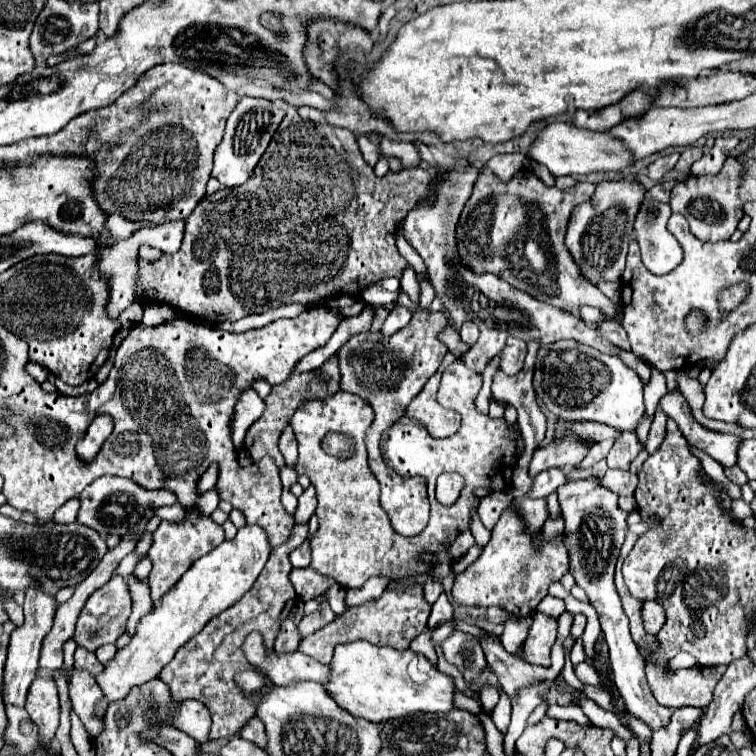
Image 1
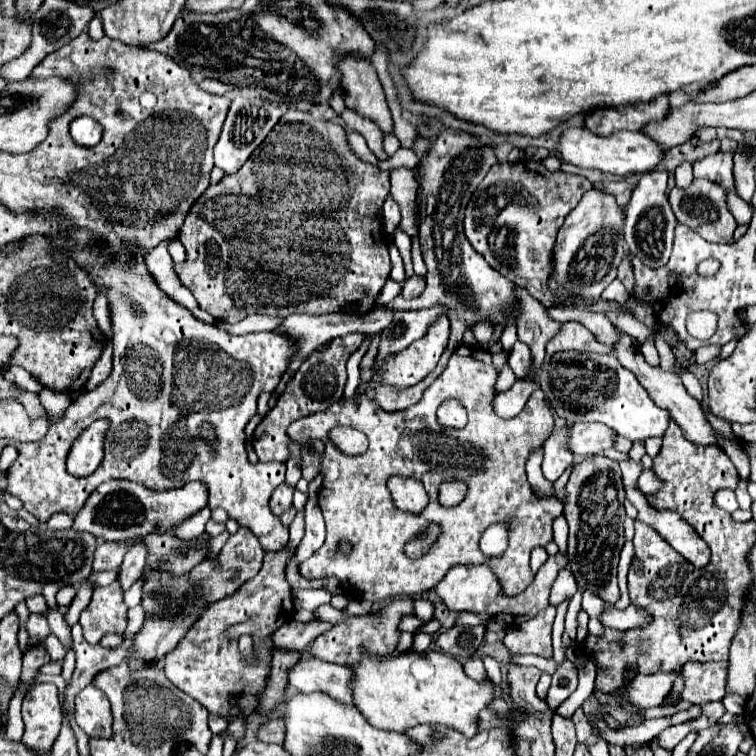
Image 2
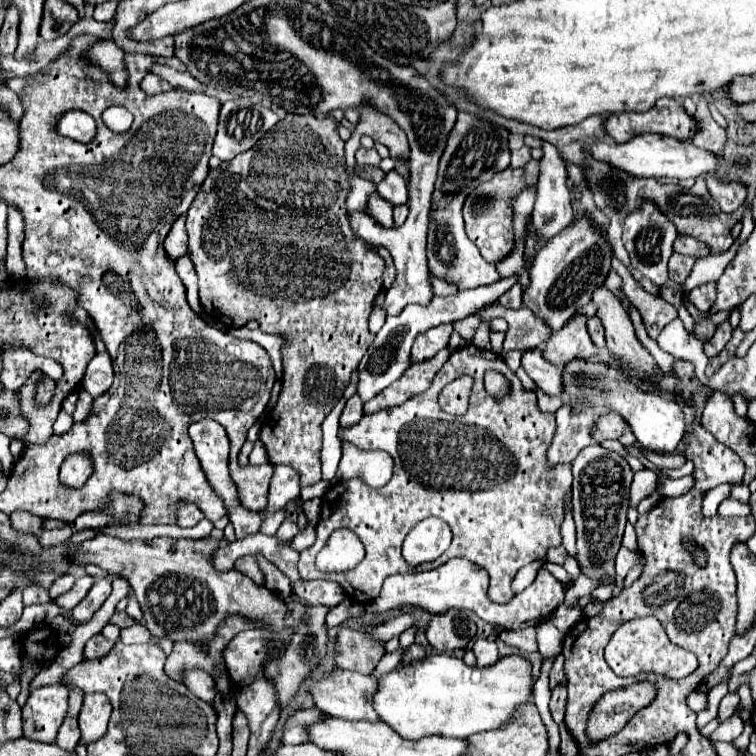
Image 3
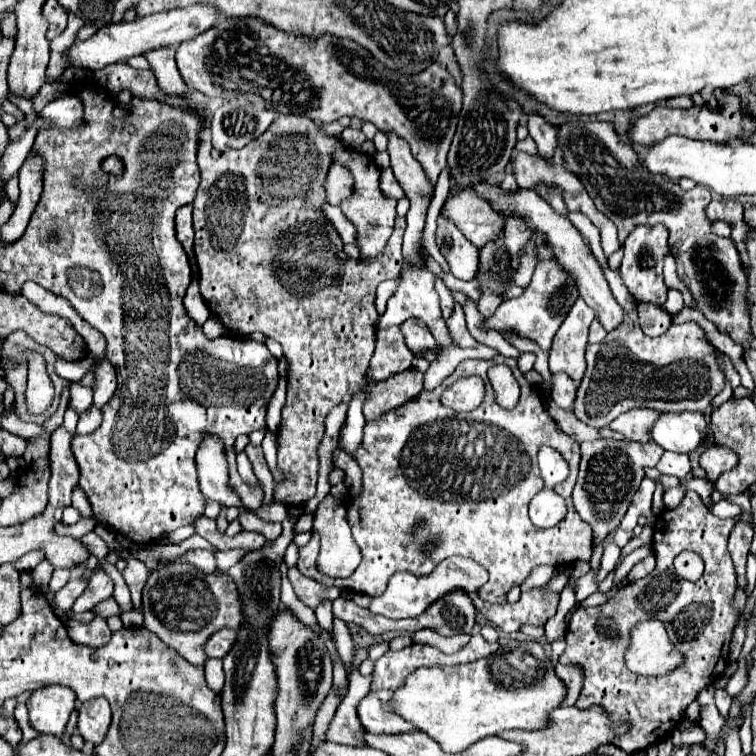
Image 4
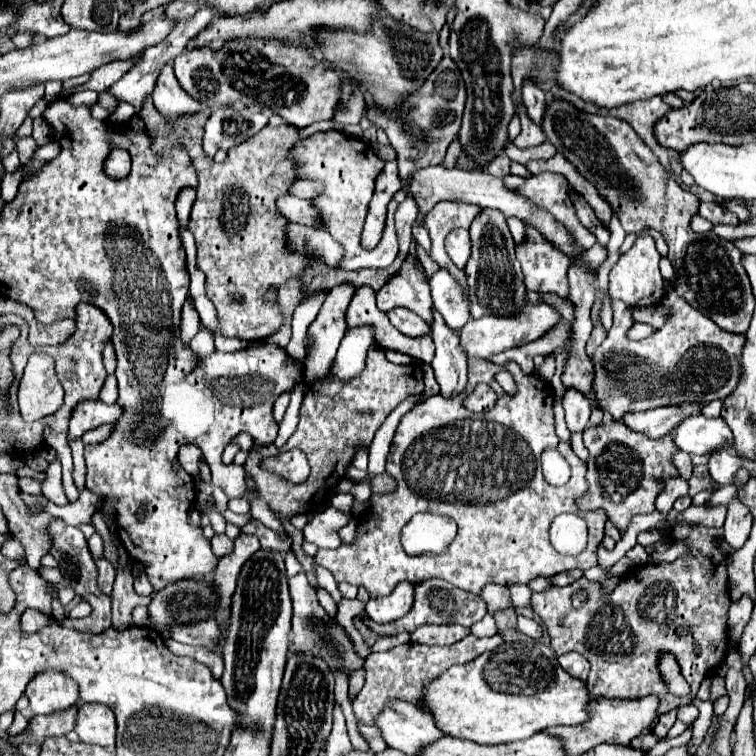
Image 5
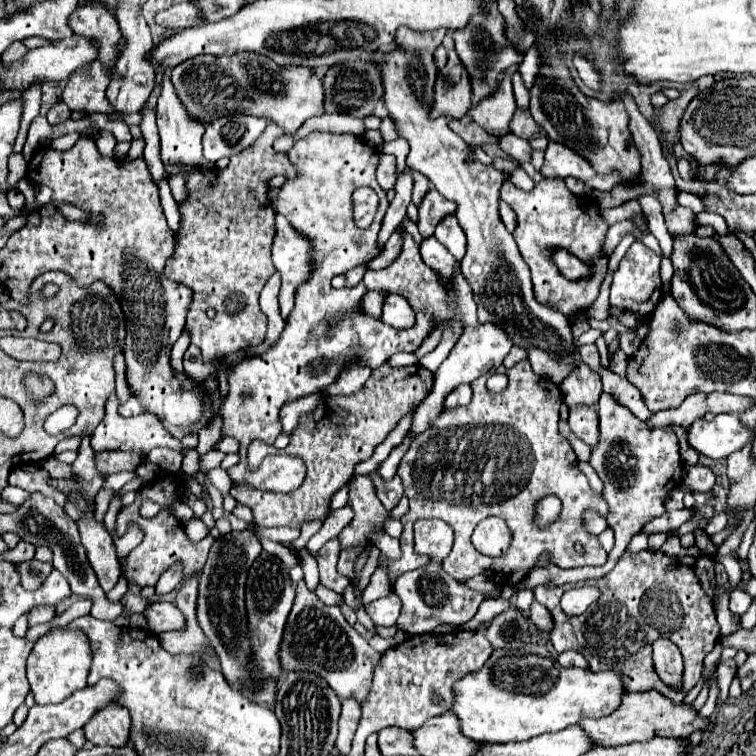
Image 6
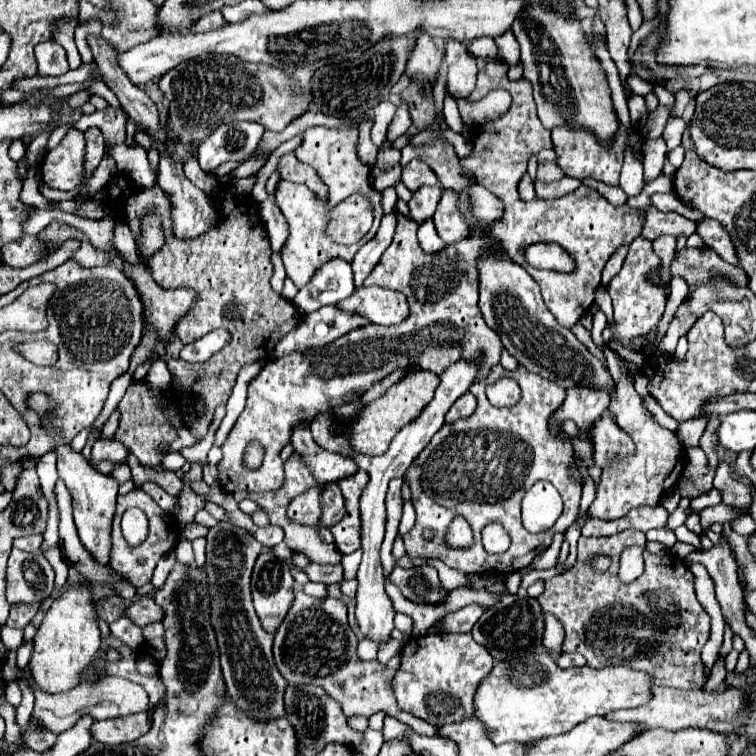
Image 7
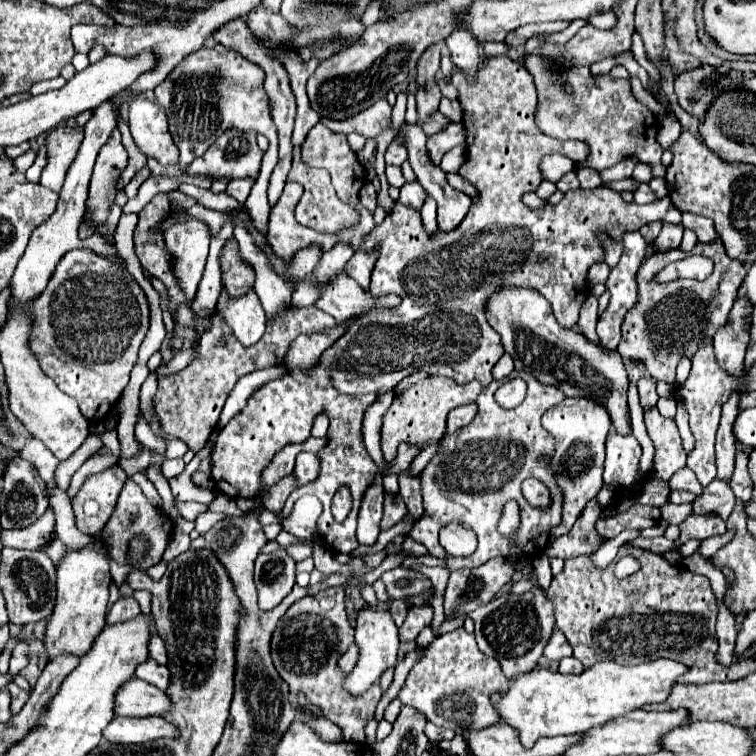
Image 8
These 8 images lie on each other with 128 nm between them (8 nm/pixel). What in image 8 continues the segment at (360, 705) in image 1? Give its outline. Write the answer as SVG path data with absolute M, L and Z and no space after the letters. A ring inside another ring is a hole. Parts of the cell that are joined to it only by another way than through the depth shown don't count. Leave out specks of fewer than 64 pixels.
M666 658L638 666L622 666L612 660L598 662L582 674L560 674L556 670L536 666L530 672L518 674L514 680L510 680L506 692L494 692L490 700L500 718L518 732L522 746L530 748L538 738L580 734L644 704L662 702L668 698L676 676L684 672L686 666Z

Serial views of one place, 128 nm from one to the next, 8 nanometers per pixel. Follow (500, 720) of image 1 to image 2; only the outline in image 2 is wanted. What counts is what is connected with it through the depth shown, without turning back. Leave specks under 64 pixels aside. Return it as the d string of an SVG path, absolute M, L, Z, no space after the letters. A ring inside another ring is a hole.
M486 656L486 658L482 658L484 660L484 666L486 666L486 672L488 672L488 678L490 678L490 682L494 684L494 694L496 694L496 698L502 698L504 694L502 694L502 674L500 674L500 668L498 668L498 664L496 664L496 660L494 658L490 658L490 656Z

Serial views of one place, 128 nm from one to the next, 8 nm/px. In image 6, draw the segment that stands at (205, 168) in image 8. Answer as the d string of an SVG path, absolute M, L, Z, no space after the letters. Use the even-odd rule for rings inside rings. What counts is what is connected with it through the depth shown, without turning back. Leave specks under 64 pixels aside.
M232 114L216 118L206 126L206 132L202 136L204 158L212 164L224 156L230 158L250 146L264 128L266 120L256 116Z

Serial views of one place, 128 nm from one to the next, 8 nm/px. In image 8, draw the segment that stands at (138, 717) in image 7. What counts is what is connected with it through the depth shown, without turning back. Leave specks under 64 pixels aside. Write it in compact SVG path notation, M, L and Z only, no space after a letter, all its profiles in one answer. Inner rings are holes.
M116 716L104 730L102 736L114 744L142 744L156 738L176 738L178 728L160 716L146 718L122 718Z

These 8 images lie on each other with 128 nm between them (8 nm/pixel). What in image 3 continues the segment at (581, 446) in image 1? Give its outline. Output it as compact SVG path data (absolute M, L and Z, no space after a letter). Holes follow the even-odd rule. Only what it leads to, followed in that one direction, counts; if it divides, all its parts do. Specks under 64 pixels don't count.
M606 414L600 416L596 426L592 428L592 440L596 444L602 444L604 440L618 440L622 442L632 442L634 444L634 436L630 434L630 430L626 430L626 422L622 422L620 418L614 418L614 414Z

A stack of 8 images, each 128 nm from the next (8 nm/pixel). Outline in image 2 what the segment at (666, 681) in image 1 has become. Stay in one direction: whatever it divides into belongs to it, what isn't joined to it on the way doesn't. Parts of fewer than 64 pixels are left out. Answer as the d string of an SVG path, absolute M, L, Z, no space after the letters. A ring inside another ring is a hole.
M728 662L685 663L682 667L684 688L680 692L680 700L686 700L690 704L722 700L726 686L726 666Z

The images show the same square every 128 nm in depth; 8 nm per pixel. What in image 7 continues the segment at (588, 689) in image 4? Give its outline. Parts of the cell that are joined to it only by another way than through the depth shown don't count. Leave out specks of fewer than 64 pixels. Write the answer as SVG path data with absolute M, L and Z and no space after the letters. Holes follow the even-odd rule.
M624 530L610 538L580 538L578 542L578 562L568 572L554 576L544 582L544 592L538 596L538 602L544 612L552 612L564 626L564 642L562 652L580 652L590 668L606 668L614 664L628 664L632 670L642 670L652 676L656 686L670 686L680 690L702 688L706 682L704 664L700 660L700 650L708 642L710 636L710 616L696 600L692 572L680 562L674 554L656 556L644 550L644 572L630 584L618 580L618 564L620 554L624 548L638 544L644 546L644 532L638 530ZM592 550L598 554L610 554L612 566L604 574L596 574L590 570L586 560L590 558Z

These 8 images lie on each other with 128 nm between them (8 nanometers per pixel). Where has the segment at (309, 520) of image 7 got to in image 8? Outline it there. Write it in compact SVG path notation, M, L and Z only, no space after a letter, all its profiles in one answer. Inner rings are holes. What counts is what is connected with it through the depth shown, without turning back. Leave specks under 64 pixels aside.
M508 56L490 58L486 66L478 72L478 84L466 86L466 78L462 74L452 76L452 84L458 88L460 104L464 110L464 126L468 132L466 144L468 154L466 162L460 166L458 174L468 180L472 186L478 188L478 202L472 204L468 216L462 220L462 224L452 230L450 234L438 232L436 238L430 238L422 230L420 214L414 214L412 208L394 204L388 218L372 232L366 244L362 244L360 250L380 246L380 258L372 270L372 282L370 292L372 294L402 294L404 302L398 310L384 310L382 314L368 314L366 318L356 318L354 326L334 344L330 346L318 360L318 366L312 370L300 370L290 368L286 370L278 380L272 380L258 388L244 406L242 412L238 412L222 430L219 431L214 452L211 453L211 475L214 484L218 484L218 490L224 492L230 498L254 498L262 488L262 470L272 462L274 454L282 450L292 442L304 442L308 438L308 432L312 428L314 416L326 414L330 420L328 430L328 446L318 452L322 458L320 476L316 482L310 482L290 494L284 506L284 516L292 514L292 506L302 494L314 494L324 510L318 518L318 530L324 536L326 544L336 550L350 554L356 550L356 516L362 502L362 496L376 474L376 464L368 456L364 444L362 444L362 416L364 410L374 402L374 398L380 392L392 390L402 378L412 374L414 370L424 370L426 374L442 374L448 378L454 378L458 384L468 384L472 380L478 380L482 386L488 386L492 382L492 368L504 354L502 342L498 340L498 334L488 326L486 316L482 314L482 306L498 286L526 286L536 288L540 294L546 296L550 302L554 316L560 326L572 328L578 322L578 312L586 300L588 294L588 270L590 266L604 260L604 246L598 238L598 234L610 236L614 242L622 242L622 236L626 232L640 230L644 224L654 222L662 218L672 206L670 198L662 198L650 206L640 206L636 202L624 202L622 196L614 190L576 190L566 192L562 202L558 204L546 204L540 210L530 210L526 204L522 204L524 192L534 192L536 186L542 182L540 176L540 160L546 154L560 152L568 156L574 162L584 162L588 150L584 142L578 140L554 140L540 132L540 128L534 122L538 96L536 86L530 76L530 72L510 60ZM340 486L348 486L354 498L354 506L348 514L348 518L342 524L336 524L330 514L330 502L334 492Z

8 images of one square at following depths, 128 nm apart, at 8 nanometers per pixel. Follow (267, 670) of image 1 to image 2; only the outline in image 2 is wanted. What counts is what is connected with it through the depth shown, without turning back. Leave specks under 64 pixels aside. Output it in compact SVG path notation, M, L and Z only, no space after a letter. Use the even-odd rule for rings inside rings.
M300 658L288 670L288 686L298 692L314 692L322 690L338 702L350 702L350 690L346 690L346 682L350 682L350 668L340 664L330 664L316 658Z

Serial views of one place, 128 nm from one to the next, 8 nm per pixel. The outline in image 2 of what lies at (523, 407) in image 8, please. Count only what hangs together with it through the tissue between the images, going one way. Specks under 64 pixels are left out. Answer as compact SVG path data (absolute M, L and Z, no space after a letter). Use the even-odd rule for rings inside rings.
M460 346L450 356L446 370L424 392L422 400L404 412L398 412L398 414L384 412L368 394L356 392L352 398L340 398L328 410L304 416L298 422L292 422L288 426L290 438L300 444L306 444L312 452L314 452L314 448L310 442L326 440L328 430L338 424L352 426L352 428L364 432L370 442L368 452L362 456L350 458L350 456L340 454L338 450L328 450L322 454L320 474L322 474L324 482L322 482L322 488L318 494L318 506L320 506L324 520L326 520L326 542L306 562L300 564L300 574L304 578L312 580L312 578L334 576L340 580L342 592L350 600L378 602L378 600L386 600L388 596L396 596L396 594L422 594L422 592L430 590L432 586L436 586L446 576L446 572L456 564L490 562L490 566L494 566L494 572L498 574L506 594L514 596L514 594L520 594L526 590L526 586L534 580L532 570L530 570L530 552L532 552L532 548L546 546L552 540L552 520L562 514L562 504L556 498L540 500L534 496L534 492L530 490L530 484L526 480L526 472L524 472L524 464L528 460L530 450L534 446L540 446L550 436L550 432L554 428L554 418L552 418L552 410L548 408L548 402L546 402L546 396L542 394L542 390L534 390L530 394L530 400L526 402L526 406L518 414L518 418L512 418L512 420L498 418L496 412L492 410L496 378L498 378L498 372L492 366L492 354L488 350L482 350L480 346ZM446 398L456 398L456 400L460 400L460 404L464 404L464 408L468 412L468 424L464 430L442 430L438 426L436 412ZM394 474L412 476L412 478L418 478L420 482L424 482L426 492L430 496L430 506L426 506L426 510L422 514L418 514L418 518L414 518L412 514L402 514L402 510L392 506L390 492L386 488L386 480ZM452 478L464 480L468 484L468 494L458 506L444 508L438 504L438 486L440 486L440 482L452 480ZM432 522L442 528L442 534L438 536L438 540L434 542L430 552L426 552L422 558L416 558L416 560L404 556L404 544L408 540L412 540L414 534L420 534L422 530L426 530L426 526ZM494 522L510 522L510 544L502 556L488 558L480 552L478 540L480 540L482 532ZM342 542L350 544L352 550L348 554L340 552Z

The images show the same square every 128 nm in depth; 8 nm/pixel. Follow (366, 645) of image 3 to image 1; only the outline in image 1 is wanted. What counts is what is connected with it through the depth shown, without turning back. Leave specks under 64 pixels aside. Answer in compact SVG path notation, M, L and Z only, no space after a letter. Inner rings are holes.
M412 584L404 590L400 588L388 588L378 600L370 600L360 606L346 608L342 616L338 616L334 622L326 624L324 628L316 630L314 634L302 638L298 650L306 656L326 664L332 658L334 646L354 640L368 640L374 646L390 646L394 650L406 650L410 642L424 632L428 616L430 616L430 604L424 598L424 590L418 584Z

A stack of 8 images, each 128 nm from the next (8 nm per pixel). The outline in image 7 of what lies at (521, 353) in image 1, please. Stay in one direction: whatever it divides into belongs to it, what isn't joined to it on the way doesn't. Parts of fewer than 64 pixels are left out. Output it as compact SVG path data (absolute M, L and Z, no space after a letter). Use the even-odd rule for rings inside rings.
M602 414L590 428L590 444L592 444L592 458L598 466L604 466L610 462L610 458L616 458L618 454L632 454L634 446L618 426L614 426L614 418L610 414Z

